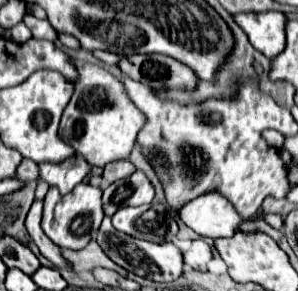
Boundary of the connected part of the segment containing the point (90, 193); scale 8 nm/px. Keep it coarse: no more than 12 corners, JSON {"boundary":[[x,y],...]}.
{"boundary":[[51,186],[44,233],[62,249],[84,249],[104,219],[102,189]]}

